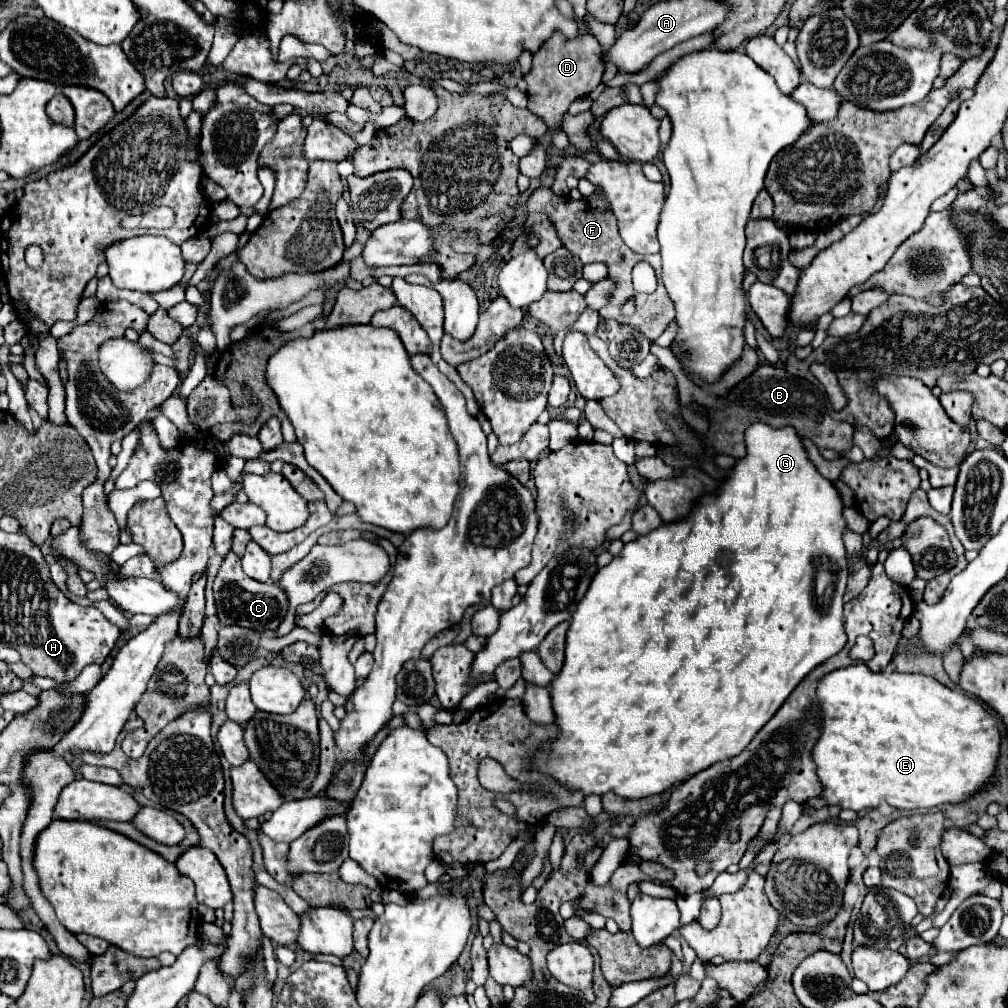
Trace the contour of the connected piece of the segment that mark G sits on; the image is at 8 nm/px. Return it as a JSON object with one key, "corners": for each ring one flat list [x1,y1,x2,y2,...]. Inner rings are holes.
{"corners":[[753,423,745,429,745,447,747,455,735,461,733,469,717,491,703,495,687,517,675,523,661,523,651,533,625,543,621,553,595,573,589,591,581,599,567,631,565,665,549,685,555,721,561,733,555,743,547,743,543,747,535,761,541,771,551,773,561,783,567,783,569,789,581,789,585,795,603,795,607,791,615,791,621,797,641,799,667,791,673,783,683,781,713,763,739,755,739,751,749,745,755,733,775,715,775,711,799,685,799,681,817,665,833,657,847,643,843,629,843,593,847,585,847,555,843,547,843,533,847,531,847,521,843,517,841,493,809,461,803,439,795,435,791,427,773,429,763,423],[821,555,835,563,839,571,833,599,827,611,819,611,819,607,815,607,815,591,811,591,811,587,815,587,815,557]]}

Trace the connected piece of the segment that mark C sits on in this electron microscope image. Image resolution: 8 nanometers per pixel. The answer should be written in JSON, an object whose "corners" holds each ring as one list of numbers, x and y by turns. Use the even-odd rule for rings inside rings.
{"corners":[[233,551,225,555,219,567,219,573,213,583,213,593,217,601,217,615,223,625,241,625,255,631,277,629,283,617,287,615,287,607,289,607,289,601,283,589,275,583,259,583,247,577,241,569,241,559]]}

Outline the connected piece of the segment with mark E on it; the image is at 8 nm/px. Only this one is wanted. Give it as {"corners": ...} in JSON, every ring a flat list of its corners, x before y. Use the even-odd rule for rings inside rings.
{"corners":[[853,663,849,667,827,673,819,681,817,701,819,701,819,709,821,709,821,737,817,739,817,743,813,747,813,761,817,765,817,777,823,785,821,797,827,805,863,811,863,809,879,807,883,801,887,801,891,807,897,807,897,809,931,809,941,803,957,803,957,801,965,799,967,795,973,795,993,775,995,761,999,755,999,741,1001,741,1001,733,997,729,997,719,977,699,973,699,961,691,953,691,953,689,945,687,935,677,921,675,921,673,897,673,897,671,875,673,865,663]]}

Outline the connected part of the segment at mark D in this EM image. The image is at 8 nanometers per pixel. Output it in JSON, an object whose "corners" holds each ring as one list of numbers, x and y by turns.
{"corners":[[559,31,547,39,547,43,541,45,539,51,533,55,531,71,525,73,527,83,527,97,529,105,527,109,535,115,543,117,547,127,557,131,553,135,553,145,557,149,565,149,569,145,569,139,565,133,561,133,561,117,567,113,567,107,573,99,589,95,599,83,603,75,603,63,599,61,599,43,595,37,575,37,575,39,563,39]]}

